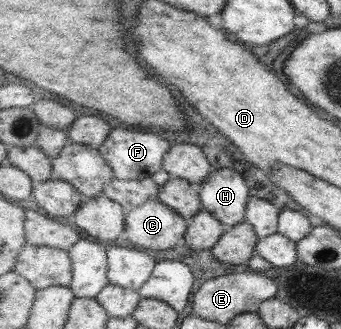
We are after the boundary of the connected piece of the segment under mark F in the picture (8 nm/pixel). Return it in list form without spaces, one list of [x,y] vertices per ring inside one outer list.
[[[120,126],[113,128],[109,138],[99,149],[107,163],[114,169],[116,178],[142,180],[144,177],[153,177],[163,169],[165,156],[169,154],[172,145],[172,142],[162,138],[159,132],[135,132],[132,128]]]

